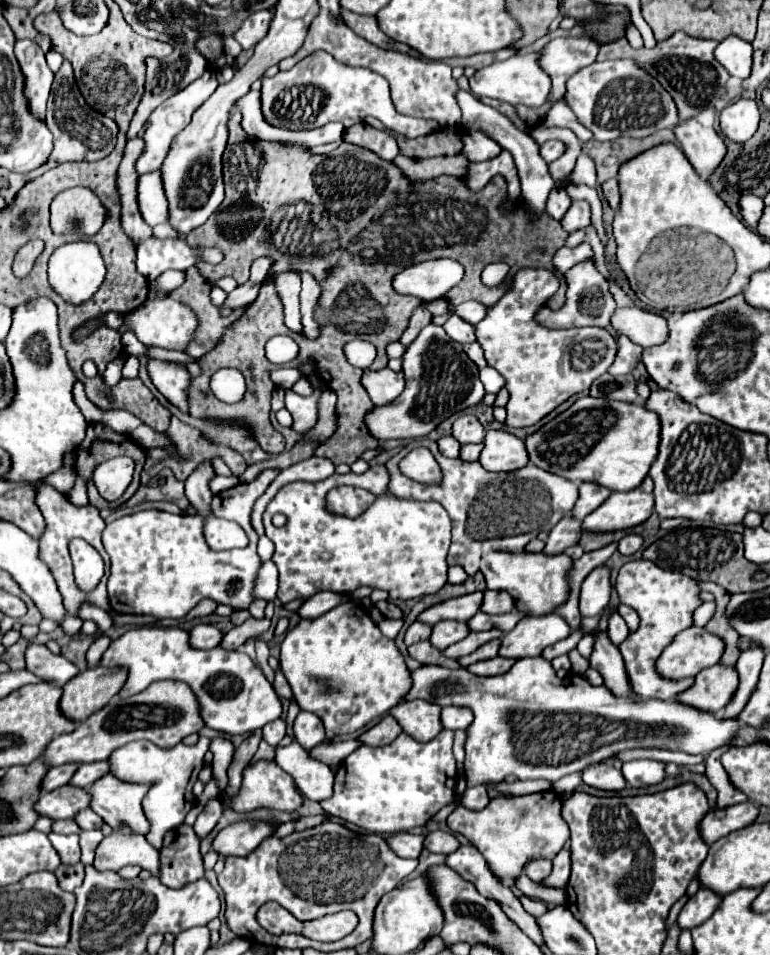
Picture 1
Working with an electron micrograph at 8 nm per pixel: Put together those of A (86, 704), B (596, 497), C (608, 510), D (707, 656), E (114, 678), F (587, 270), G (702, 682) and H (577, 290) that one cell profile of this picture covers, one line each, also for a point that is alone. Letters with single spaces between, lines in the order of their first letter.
A E
B
C
D
F H
G

